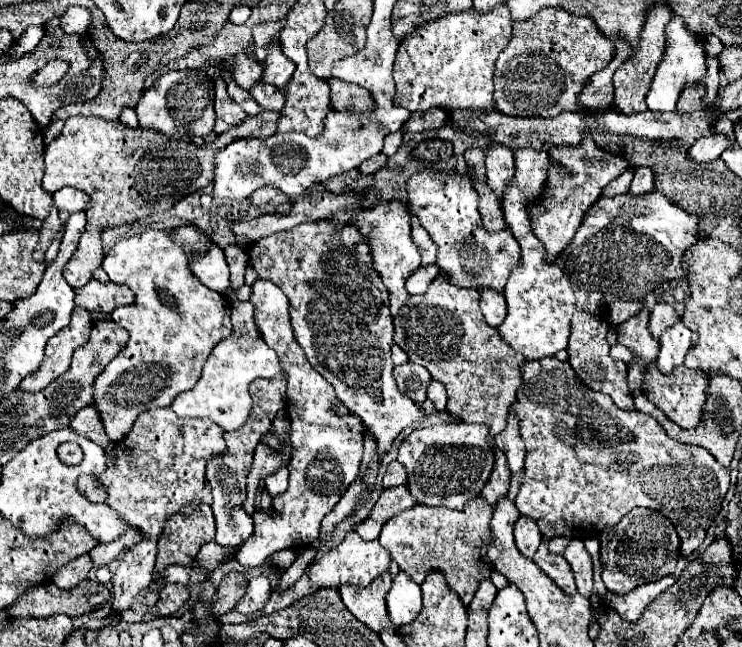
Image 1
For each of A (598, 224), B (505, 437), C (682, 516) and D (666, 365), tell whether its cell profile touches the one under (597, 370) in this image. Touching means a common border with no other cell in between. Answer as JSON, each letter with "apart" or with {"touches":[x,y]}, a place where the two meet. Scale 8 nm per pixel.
{"A":{"touches":[570,324]},"B":"apart","C":{"touches":[597,390]},"D":"apart"}

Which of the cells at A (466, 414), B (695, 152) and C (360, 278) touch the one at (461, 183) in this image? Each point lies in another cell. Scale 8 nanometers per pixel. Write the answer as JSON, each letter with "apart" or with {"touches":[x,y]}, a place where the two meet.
{"A":{"touches":[457,285]},"B":"apart","C":"apart"}

